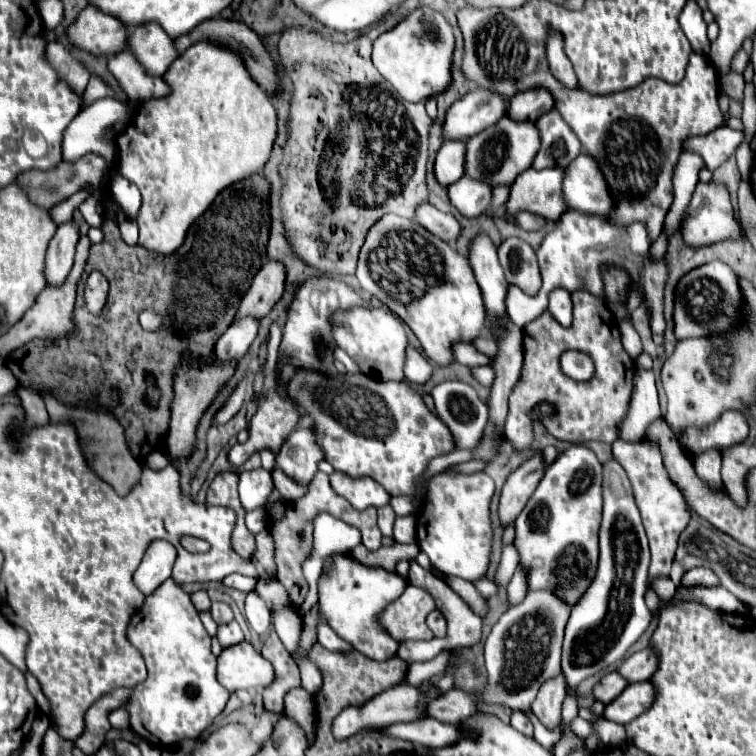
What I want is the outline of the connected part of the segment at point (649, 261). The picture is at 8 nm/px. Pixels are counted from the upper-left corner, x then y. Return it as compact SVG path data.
M568 210L556 228L548 232L536 250L540 273L542 276L542 286L536 296L526 296L522 294L516 286L510 286L508 298L506 298L506 308L510 314L510 320L524 330L528 322L534 318L542 316L548 308L548 294L554 288L564 288L568 292L576 292L578 288L586 286L596 298L602 298L602 302L608 304L606 294L604 294L604 280L602 272L606 266L616 266L626 270L630 276L630 290L638 286L642 296L646 298L646 308L650 314L650 328L654 334L664 334L666 330L666 320L664 320L664 286L668 280L668 264L666 256L664 258L652 258L650 254L650 238L646 232L646 226L640 222L630 224L630 226L618 226L608 222L602 216L592 216L584 214L578 210Z

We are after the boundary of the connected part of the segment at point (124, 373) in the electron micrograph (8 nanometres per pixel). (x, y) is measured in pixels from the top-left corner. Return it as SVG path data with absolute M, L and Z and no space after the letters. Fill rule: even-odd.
M252 174L244 180L234 182L232 186L224 188L212 206L190 226L184 244L168 256L158 252L150 252L144 246L128 246L120 238L118 224L114 220L104 220L102 226L104 242L94 244L90 248L90 256L84 268L84 274L78 282L78 296L74 308L74 330L66 336L56 340L30 340L8 358L14 362L10 364L16 378L22 386L32 386L36 390L52 390L58 400L64 404L80 404L86 400L98 400L100 406L110 408L120 424L126 430L126 440L130 442L130 450L134 458L144 458L152 446L160 444L160 438L166 436L168 422L170 422L170 402L174 396L172 390L172 374L176 362L182 352L194 354L198 352L200 358L194 360L196 364L214 350L214 342L226 332L230 320L236 316L242 296L250 288L254 274L266 264L266 242L270 234L270 182L264 174ZM92 270L106 270L106 278L110 282L110 296L102 310L102 314L92 316L84 306L84 284ZM144 308L154 308L160 314L168 316L168 324L160 332L148 332L140 326L138 316ZM196 332L206 332L206 346L198 344ZM152 376L156 386L162 390L162 400L158 406L150 406L146 402L146 378Z

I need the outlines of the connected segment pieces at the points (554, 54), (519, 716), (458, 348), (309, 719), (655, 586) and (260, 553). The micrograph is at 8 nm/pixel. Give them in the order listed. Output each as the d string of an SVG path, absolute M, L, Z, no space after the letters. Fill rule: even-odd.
M550 32L548 36L548 60L550 60L550 70L552 74L570 90L578 88L578 78L572 70L570 60L566 58L564 50L562 50L562 34L558 32Z
M514 712L512 714L512 728L520 730L526 736L532 736L532 722L524 712Z
M458 342L458 344L454 344L452 350L454 350L456 362L460 362L460 364L464 364L464 366L474 368L474 366L488 366L488 364L492 364L492 358L486 356L486 354L482 354L482 352L480 352L476 346L472 346L472 344Z
M294 688L284 698L286 716L294 716L298 724L302 724L304 732L308 734L310 744L314 742L314 702L312 696L304 688Z
M659 577L654 579L651 582L650 587L658 594L662 601L670 600L677 589L669 577Z
M267 528L255 536L256 552L251 562L258 570L261 578L275 578L276 565L274 562L274 542Z

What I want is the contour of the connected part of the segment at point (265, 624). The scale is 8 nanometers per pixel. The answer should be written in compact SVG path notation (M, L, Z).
M256 590L246 594L246 610L244 610L248 626L256 634L266 634L270 628L270 608L266 602L256 594Z

